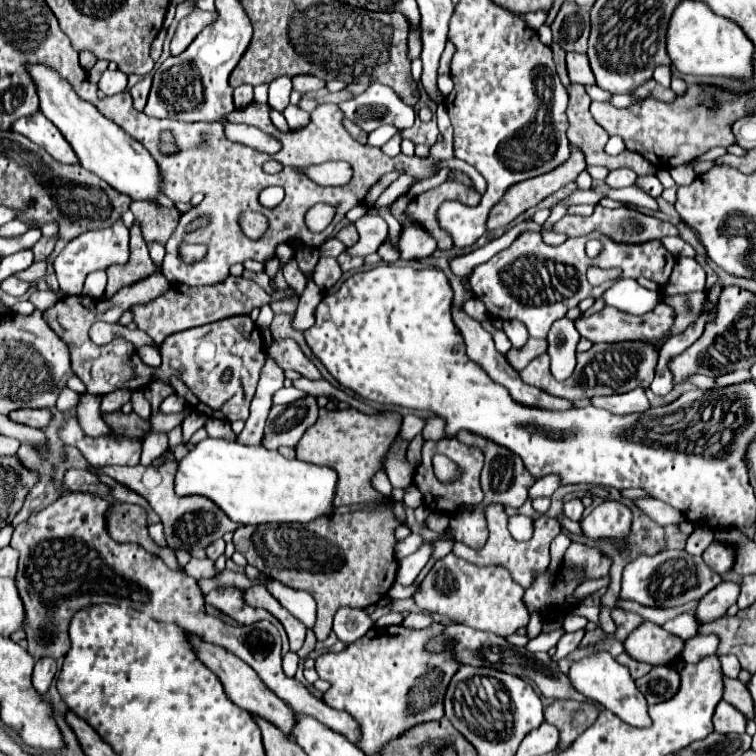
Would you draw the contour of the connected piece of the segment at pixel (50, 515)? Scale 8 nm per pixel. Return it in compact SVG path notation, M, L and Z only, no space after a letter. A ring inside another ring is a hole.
M66 493L38 513L32 513L14 529L10 545L20 551L20 565L16 573L16 587L26 609L26 639L28 653L40 657L64 657L70 649L68 623L72 613L90 603L128 603L128 607L146 611L156 621L176 623L184 631L202 641L220 645L248 663L260 679L282 701L286 701L298 715L316 717L326 727L342 733L356 743L360 737L358 723L344 711L328 707L322 699L314 699L306 687L288 679L282 671L280 633L270 621L256 621L252 625L228 625L204 611L204 595L198 583L184 571L174 571L136 543L118 543L108 537L104 513L110 501L88 493Z

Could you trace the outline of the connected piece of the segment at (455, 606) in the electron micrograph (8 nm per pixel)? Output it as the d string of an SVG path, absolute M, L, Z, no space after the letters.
M452 553L432 565L418 591L414 593L414 603L422 611L438 613L454 623L462 623L480 631L490 631L500 637L508 637L520 627L528 625L524 589L514 583L504 567L476 567Z

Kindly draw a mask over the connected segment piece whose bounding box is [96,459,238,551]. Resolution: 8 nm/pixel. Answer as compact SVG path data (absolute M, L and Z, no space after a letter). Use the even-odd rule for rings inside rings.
M172 459L170 463L164 463L164 465L104 467L104 469L96 469L96 473L98 475L108 473L116 481L128 485L130 489L134 489L136 493L140 493L142 497L148 499L148 503L160 515L160 519L164 523L168 547L178 547L178 549L186 549L186 551L192 551L192 547L194 549L206 549L210 543L220 539L224 533L236 531L238 525L234 521L230 521L230 517L220 507L214 505L214 501L208 501L208 497L196 497L196 495L176 497L176 493L174 493L176 465L178 465L178 461Z

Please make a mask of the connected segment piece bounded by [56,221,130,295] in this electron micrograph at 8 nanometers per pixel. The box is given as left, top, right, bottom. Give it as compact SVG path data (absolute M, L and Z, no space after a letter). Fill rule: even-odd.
M122 221L114 223L110 229L100 231L88 231L78 235L74 241L66 245L66 249L56 259L56 277L60 283L60 289L68 295L80 295L84 277L88 273L108 269L110 265L126 265L130 259L130 247L128 247L128 229Z

